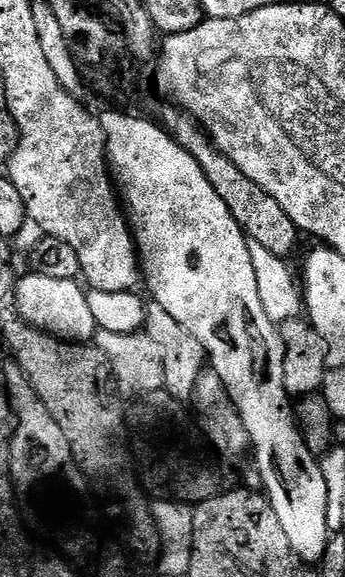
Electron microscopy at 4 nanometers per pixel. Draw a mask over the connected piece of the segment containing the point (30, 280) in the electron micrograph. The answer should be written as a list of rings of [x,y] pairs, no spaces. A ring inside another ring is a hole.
[[[21,275],[16,282],[16,297],[18,310],[25,322],[33,328],[49,332],[52,336],[58,336],[69,342],[88,342],[98,331],[94,313],[90,311],[88,292],[75,280],[58,282],[58,278]]]

